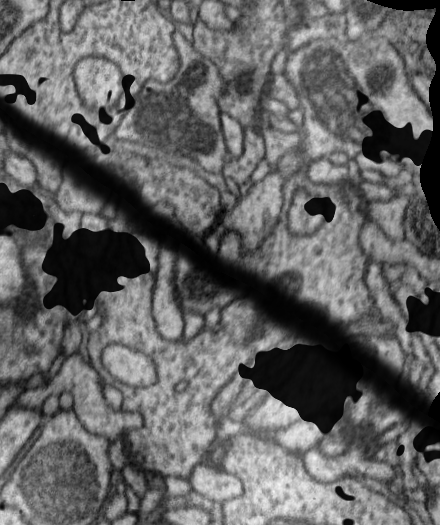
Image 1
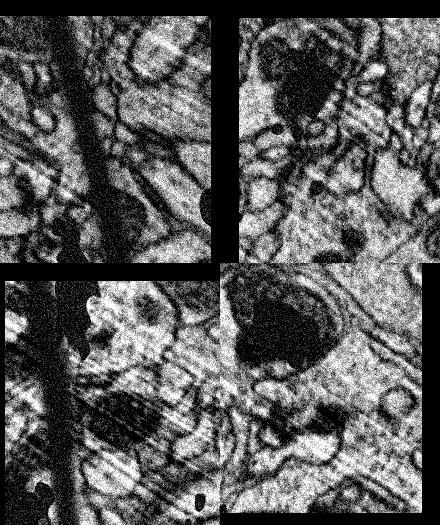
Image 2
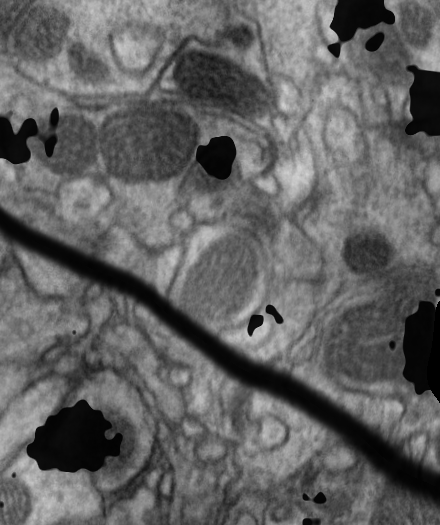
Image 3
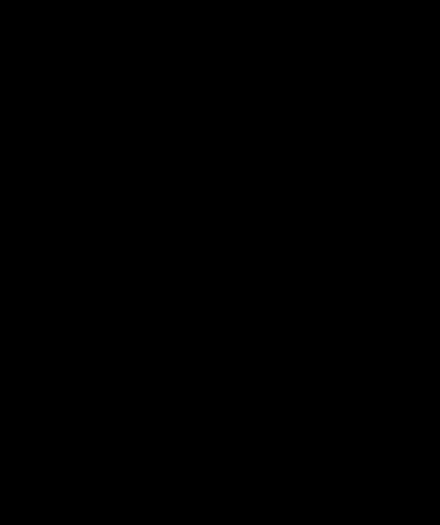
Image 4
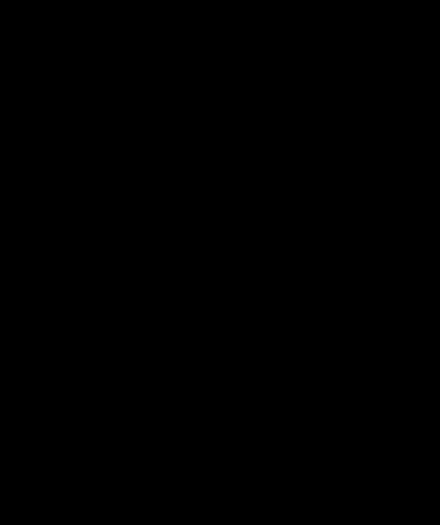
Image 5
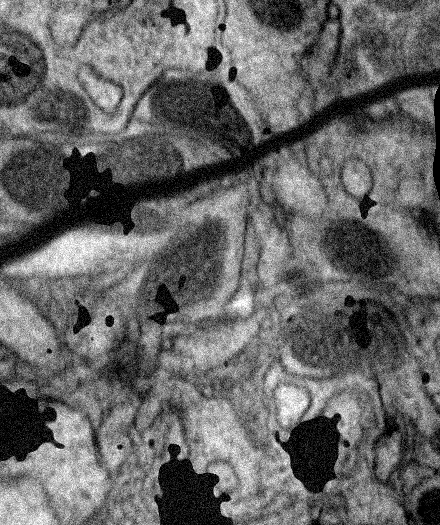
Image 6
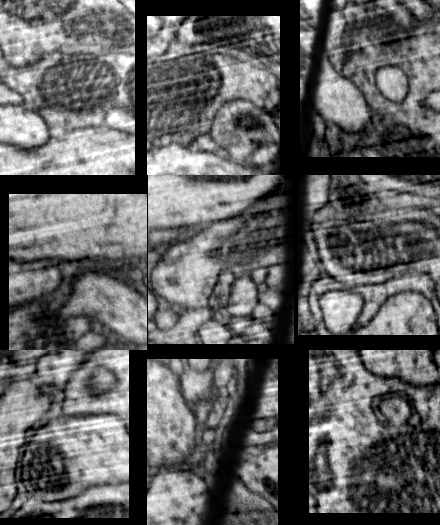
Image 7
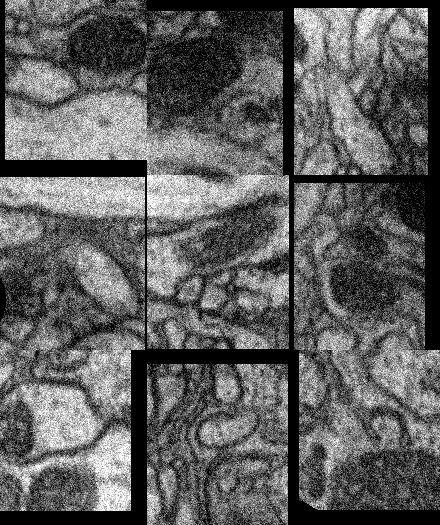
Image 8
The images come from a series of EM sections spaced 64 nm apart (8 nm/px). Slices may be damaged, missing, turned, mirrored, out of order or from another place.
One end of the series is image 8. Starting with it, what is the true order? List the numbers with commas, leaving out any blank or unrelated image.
8, 7, 6, 3, 2, 1

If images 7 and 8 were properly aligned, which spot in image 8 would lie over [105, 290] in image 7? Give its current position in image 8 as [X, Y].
[81, 249]

